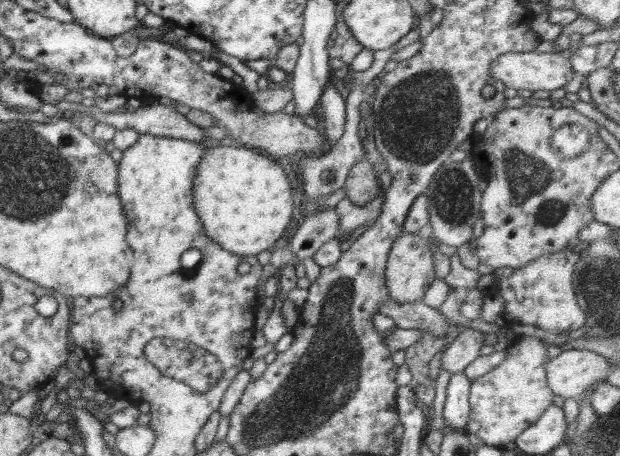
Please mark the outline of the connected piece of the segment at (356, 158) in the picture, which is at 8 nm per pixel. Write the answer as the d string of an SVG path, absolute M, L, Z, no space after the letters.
M419 27L410 30L403 38L387 48L387 50L375 50L373 64L364 71L350 70L349 74L355 79L355 87L353 87L346 100L346 121L345 131L341 135L341 138L325 152L325 154L312 154L305 151L300 151L301 155L301 168L303 168L303 178L305 178L305 184L303 190L307 195L307 202L304 203L305 216L313 215L313 213L319 213L319 204L317 201L323 197L327 197L335 193L339 189L344 189L349 171L355 164L357 164L362 158L364 158L365 151L361 145L361 139L358 133L358 126L360 121L360 106L361 103L367 102L367 95L365 94L365 88L369 86L371 81L378 76L378 74L384 70L385 64L392 58L392 54L405 46L408 46L415 41L419 41Z

